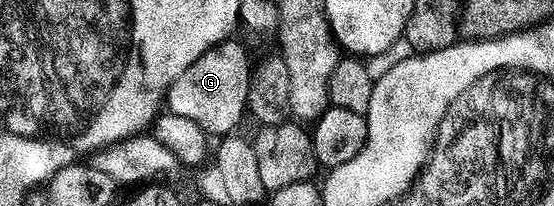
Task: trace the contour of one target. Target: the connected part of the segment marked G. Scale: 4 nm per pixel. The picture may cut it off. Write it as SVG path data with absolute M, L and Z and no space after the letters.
M224 40L209 47L168 88L165 106L177 116L197 120L208 135L222 136L232 133L235 126L248 113L247 97L253 77L253 64L247 59L247 50L239 42Z

